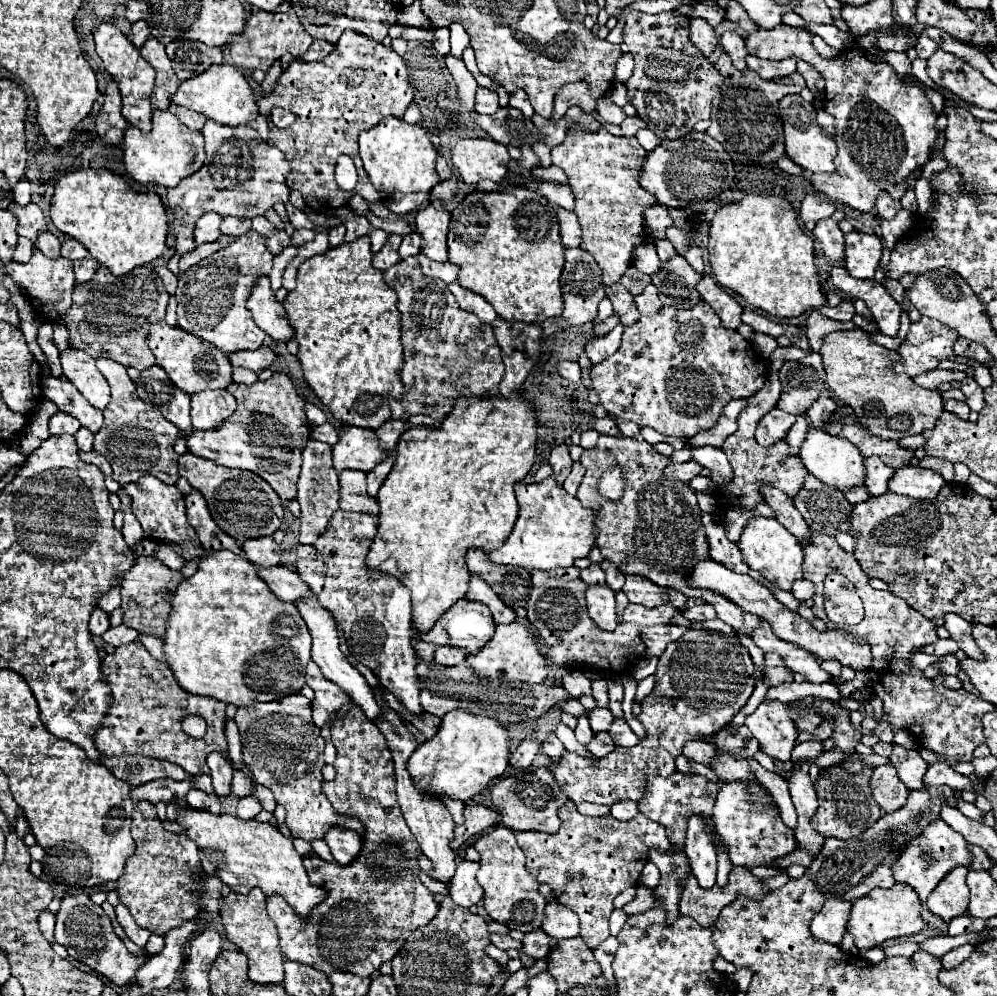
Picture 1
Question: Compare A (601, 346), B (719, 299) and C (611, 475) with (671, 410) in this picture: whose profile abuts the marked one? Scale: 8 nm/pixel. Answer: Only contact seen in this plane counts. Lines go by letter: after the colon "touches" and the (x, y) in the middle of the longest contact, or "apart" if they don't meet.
A: touches (615, 351)
B: touches (717, 316)
C: apart

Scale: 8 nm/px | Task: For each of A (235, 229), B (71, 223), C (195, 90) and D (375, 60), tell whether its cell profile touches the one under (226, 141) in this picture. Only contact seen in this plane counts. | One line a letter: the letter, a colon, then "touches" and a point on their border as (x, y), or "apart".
A: touches (237, 217)
B: touches (168, 215)
C: touches (226, 124)
D: touches (285, 158)

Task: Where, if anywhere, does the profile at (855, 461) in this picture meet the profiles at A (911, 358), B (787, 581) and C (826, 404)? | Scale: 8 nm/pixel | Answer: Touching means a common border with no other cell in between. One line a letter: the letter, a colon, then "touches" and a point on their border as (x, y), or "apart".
A: apart
B: apart
C: touches (816, 426)

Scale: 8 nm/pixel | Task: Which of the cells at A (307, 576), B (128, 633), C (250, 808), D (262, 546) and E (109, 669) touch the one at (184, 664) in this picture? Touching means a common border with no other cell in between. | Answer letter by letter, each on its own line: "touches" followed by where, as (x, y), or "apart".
A: apart
B: apart
C: apart
D: touches (248, 560)
E: touches (188, 692)

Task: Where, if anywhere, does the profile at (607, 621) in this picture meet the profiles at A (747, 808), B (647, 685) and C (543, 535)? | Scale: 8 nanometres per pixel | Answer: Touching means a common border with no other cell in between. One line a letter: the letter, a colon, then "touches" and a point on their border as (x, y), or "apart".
A: apart
B: apart
C: apart

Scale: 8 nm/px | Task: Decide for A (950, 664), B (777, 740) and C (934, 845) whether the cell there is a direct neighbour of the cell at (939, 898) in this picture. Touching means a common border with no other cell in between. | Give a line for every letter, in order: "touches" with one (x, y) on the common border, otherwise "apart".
A: apart
B: apart
C: touches (942, 879)

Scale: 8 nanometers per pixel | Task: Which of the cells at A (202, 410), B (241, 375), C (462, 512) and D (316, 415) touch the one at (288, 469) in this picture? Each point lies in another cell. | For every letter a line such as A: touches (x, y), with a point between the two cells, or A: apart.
A: touches (223, 421)
B: touches (248, 385)
C: apart
D: touches (306, 415)

